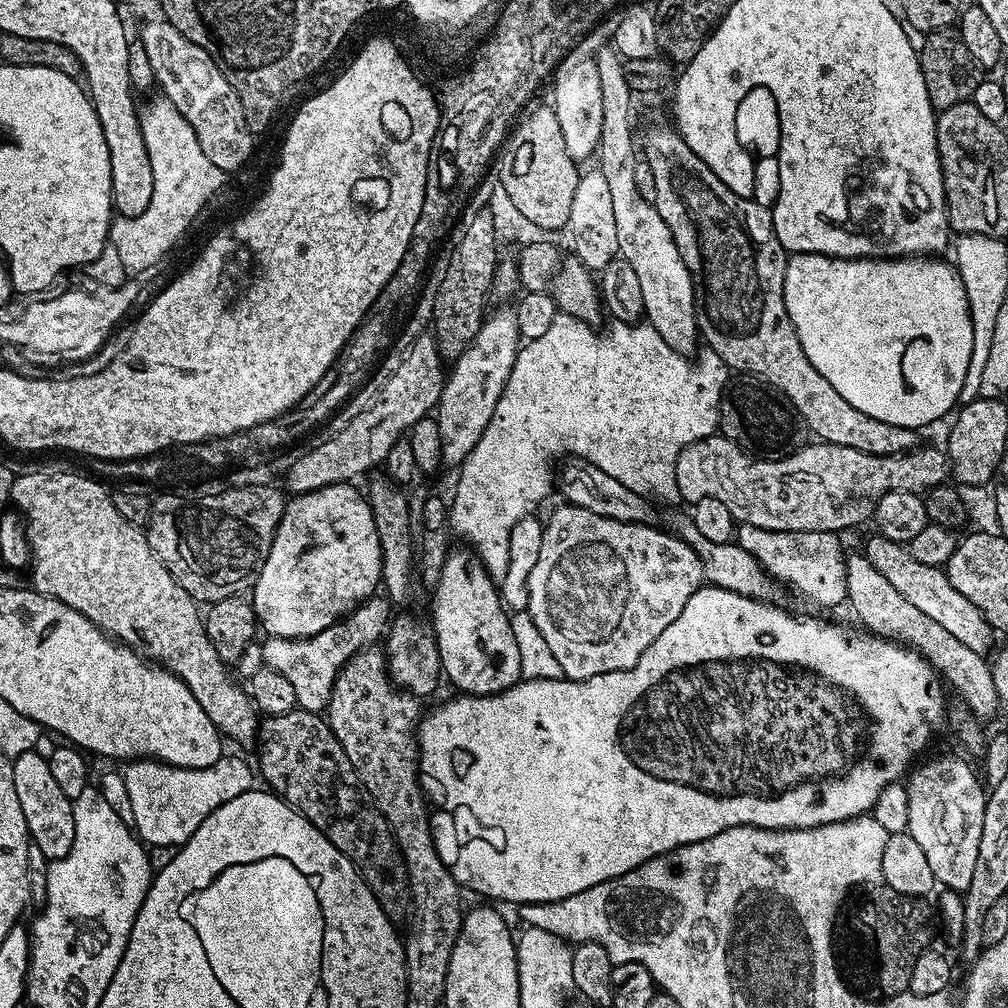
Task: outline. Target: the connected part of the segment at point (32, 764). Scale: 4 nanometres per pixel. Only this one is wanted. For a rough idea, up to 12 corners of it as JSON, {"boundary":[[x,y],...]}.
{"boundary":[[47,755],[12,760],[31,843],[51,862],[74,846],[72,801]]}

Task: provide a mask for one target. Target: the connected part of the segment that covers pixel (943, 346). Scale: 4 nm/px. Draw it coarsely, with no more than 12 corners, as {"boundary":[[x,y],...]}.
{"boundary":[[798,252],[784,306],[854,410],[957,407],[974,321],[940,258]]}

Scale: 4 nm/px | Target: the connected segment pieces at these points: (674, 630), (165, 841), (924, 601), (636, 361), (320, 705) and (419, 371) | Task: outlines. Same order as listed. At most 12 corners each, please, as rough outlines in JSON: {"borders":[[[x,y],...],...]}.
{"borders":[[[701,586],[418,725],[438,858],[549,904],[873,811],[918,652]],[[246,761],[125,763],[132,828],[184,844],[218,806],[253,791]],[[879,534],[862,554],[908,607],[958,642],[993,651],[993,628],[943,567]],[[577,317],[521,347],[450,528],[497,582],[567,454],[679,505],[728,365]],[[373,595],[313,636],[268,636],[264,663],[323,713],[346,662],[387,633],[393,605]],[[420,335],[340,433],[295,457],[289,493],[347,484],[435,409],[446,364]]]}

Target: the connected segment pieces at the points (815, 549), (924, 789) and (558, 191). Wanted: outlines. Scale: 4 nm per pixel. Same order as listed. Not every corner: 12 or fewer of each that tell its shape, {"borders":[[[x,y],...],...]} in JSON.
{"borders":[[[749,524],[737,544],[826,608],[848,597],[839,533]],[[956,756],[906,776],[906,831],[937,885],[974,878],[986,788]],[[555,107],[534,108],[499,153],[509,205],[568,223],[582,172]]]}

